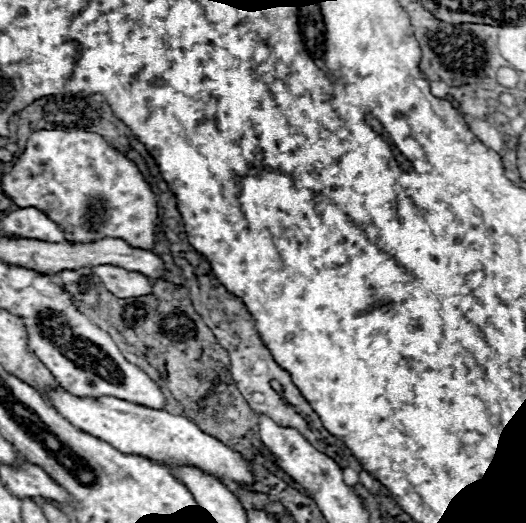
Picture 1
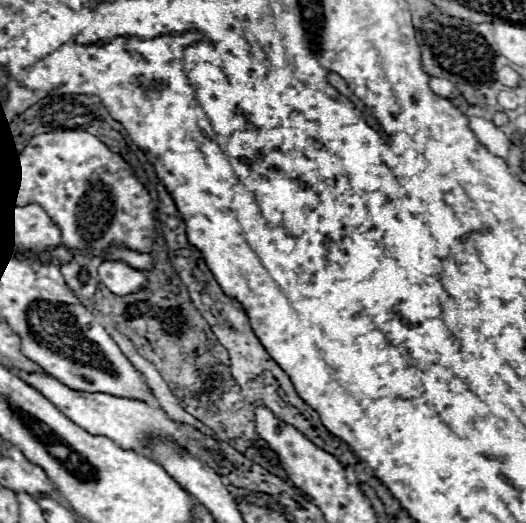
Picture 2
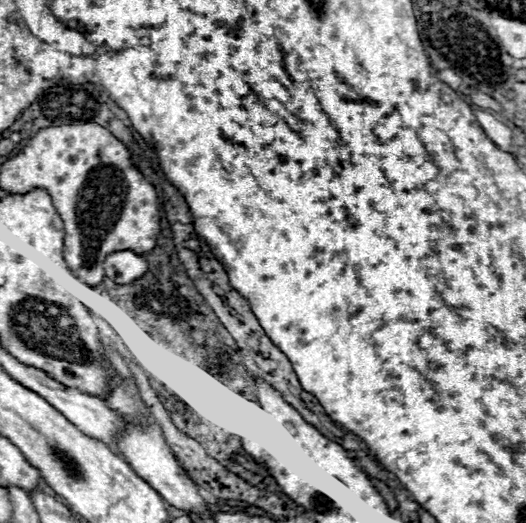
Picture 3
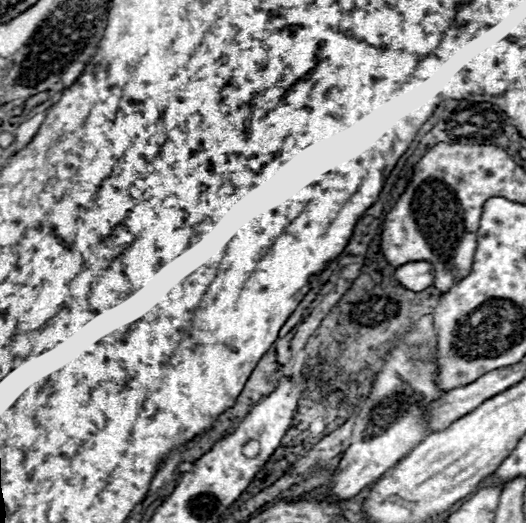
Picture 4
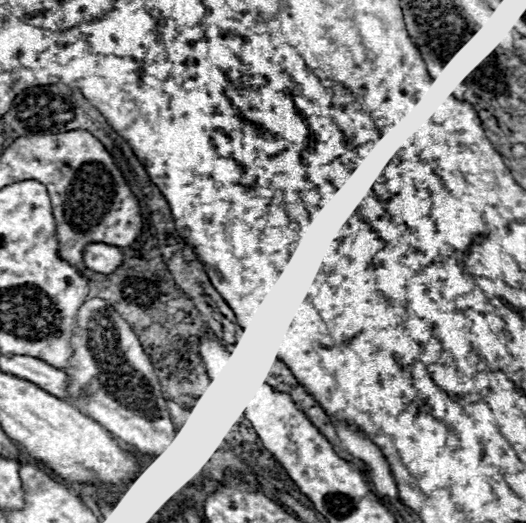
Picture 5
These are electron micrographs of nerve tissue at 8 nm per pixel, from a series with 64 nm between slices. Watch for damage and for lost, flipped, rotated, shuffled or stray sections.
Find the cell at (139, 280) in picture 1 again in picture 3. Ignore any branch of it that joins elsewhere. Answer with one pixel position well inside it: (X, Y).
(123, 267)

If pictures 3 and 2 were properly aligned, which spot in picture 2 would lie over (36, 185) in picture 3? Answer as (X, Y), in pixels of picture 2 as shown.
(31, 191)

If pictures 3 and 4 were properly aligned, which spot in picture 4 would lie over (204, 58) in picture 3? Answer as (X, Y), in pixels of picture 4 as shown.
(324, 61)

